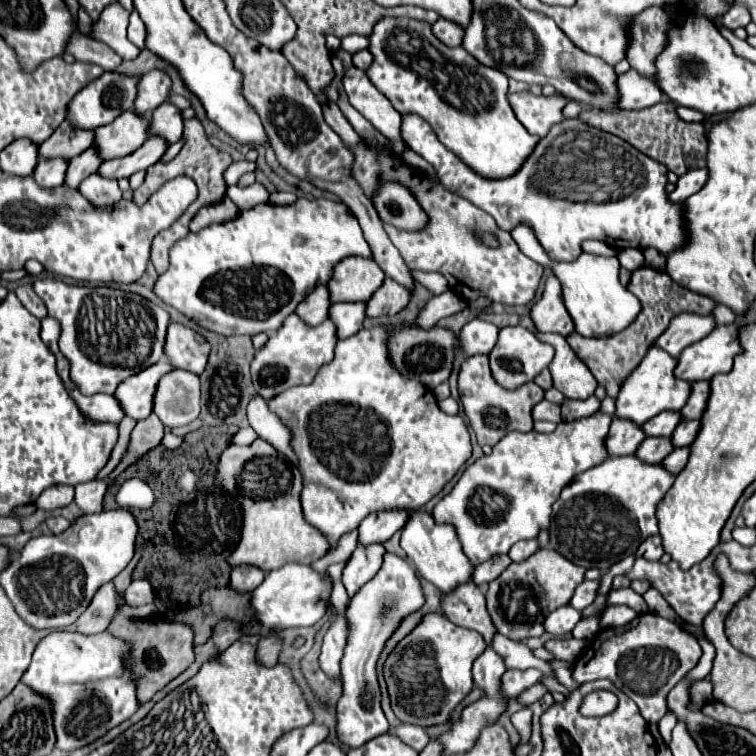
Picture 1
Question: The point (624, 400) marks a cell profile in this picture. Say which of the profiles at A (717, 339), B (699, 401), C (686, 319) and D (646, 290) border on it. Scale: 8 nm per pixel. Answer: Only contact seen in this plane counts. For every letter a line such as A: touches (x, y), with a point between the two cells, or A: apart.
A: touches (676, 376)
B: touches (688, 398)
C: touches (666, 351)
D: touches (633, 370)

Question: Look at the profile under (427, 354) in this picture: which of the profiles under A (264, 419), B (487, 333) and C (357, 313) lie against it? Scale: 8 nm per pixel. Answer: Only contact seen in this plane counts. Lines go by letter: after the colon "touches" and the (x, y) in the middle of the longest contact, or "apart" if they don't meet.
A: apart
B: touches (459, 340)
C: apart

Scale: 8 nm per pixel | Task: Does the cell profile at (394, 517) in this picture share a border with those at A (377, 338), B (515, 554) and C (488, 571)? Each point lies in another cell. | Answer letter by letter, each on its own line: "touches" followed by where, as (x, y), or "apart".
A: touches (383, 510)
B: apart
C: apart

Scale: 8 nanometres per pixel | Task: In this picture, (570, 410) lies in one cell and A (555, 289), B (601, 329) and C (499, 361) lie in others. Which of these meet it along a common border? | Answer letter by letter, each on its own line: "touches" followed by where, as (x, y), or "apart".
A: apart
B: apart
C: apart

